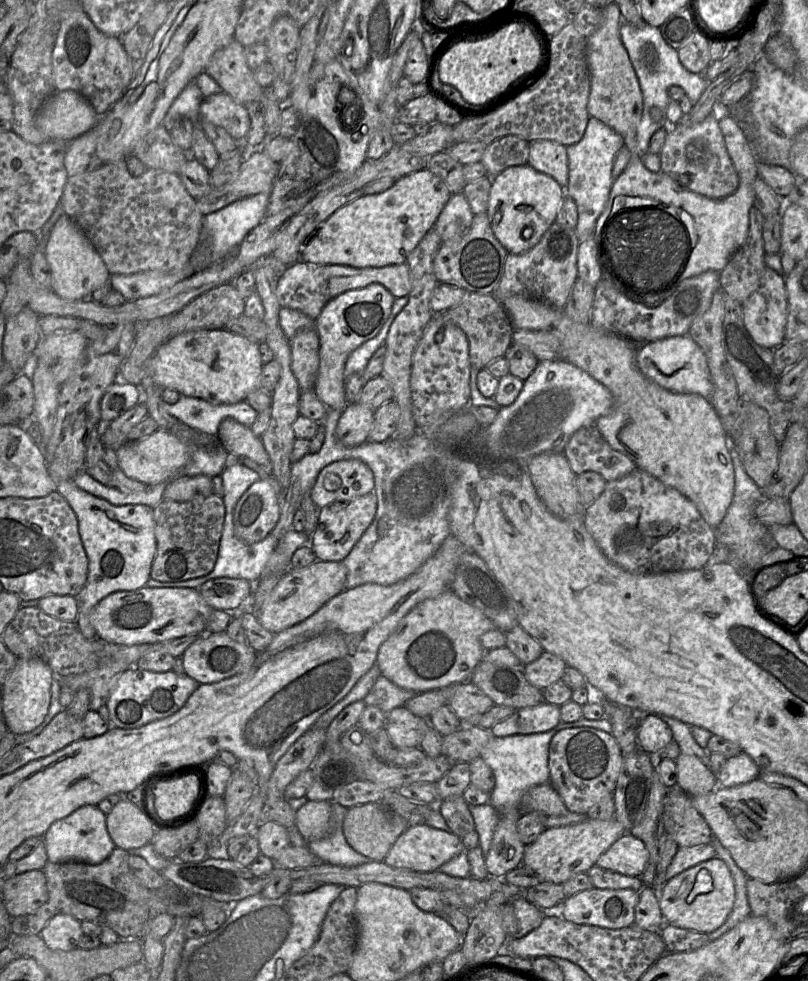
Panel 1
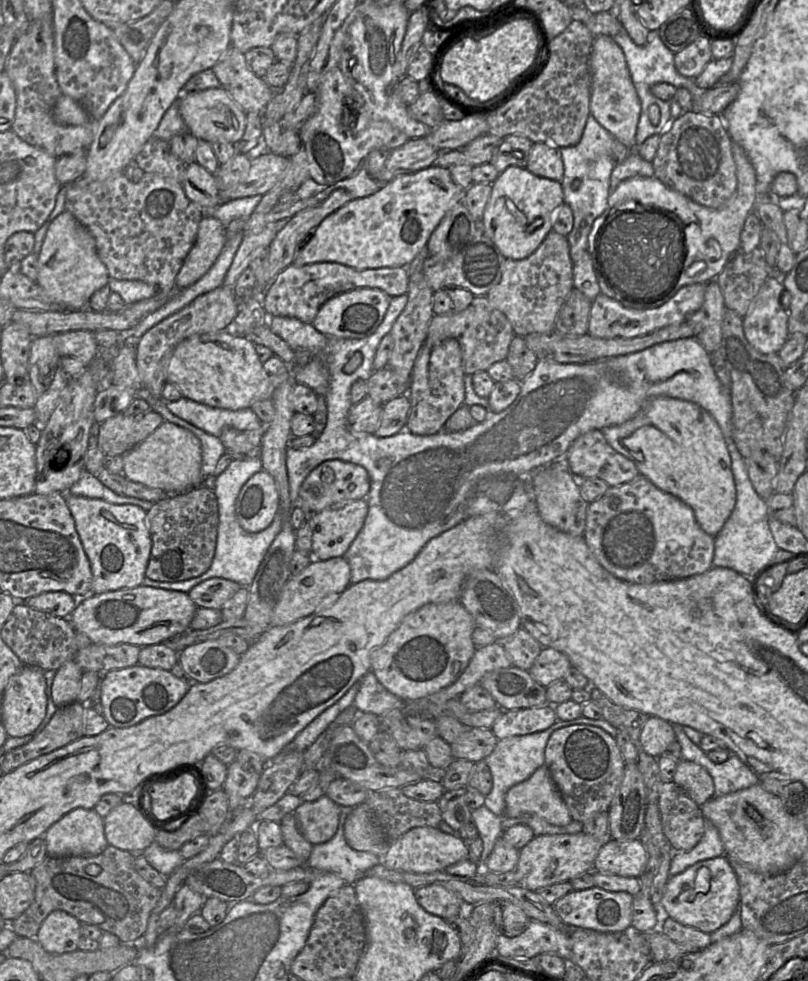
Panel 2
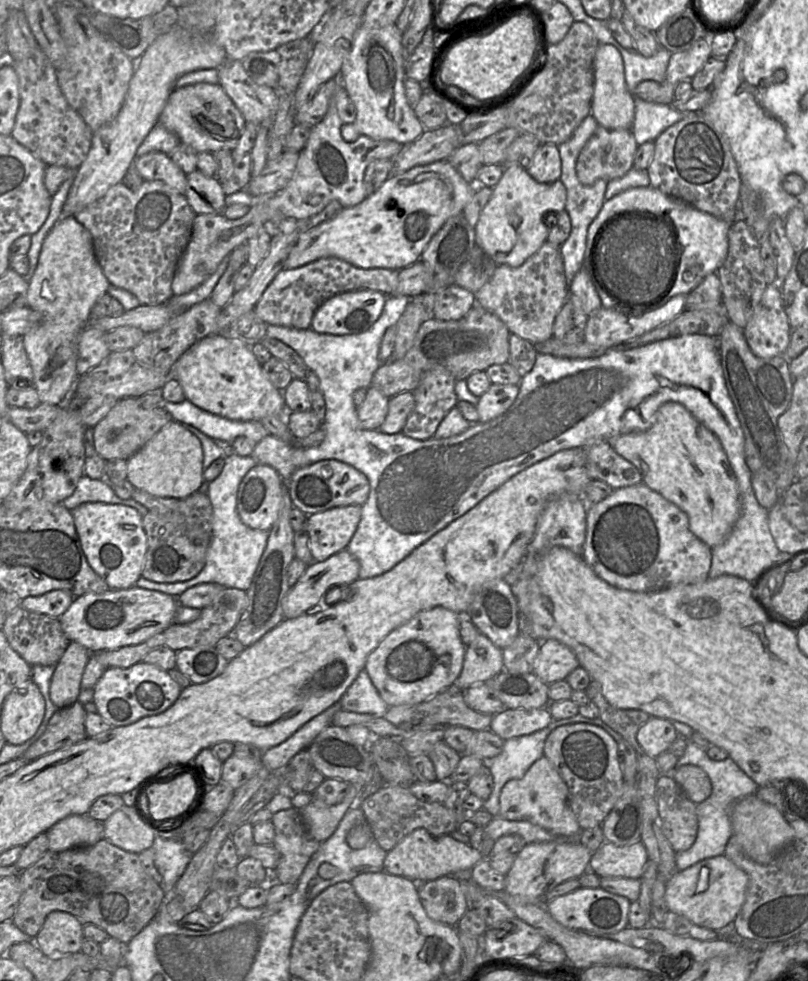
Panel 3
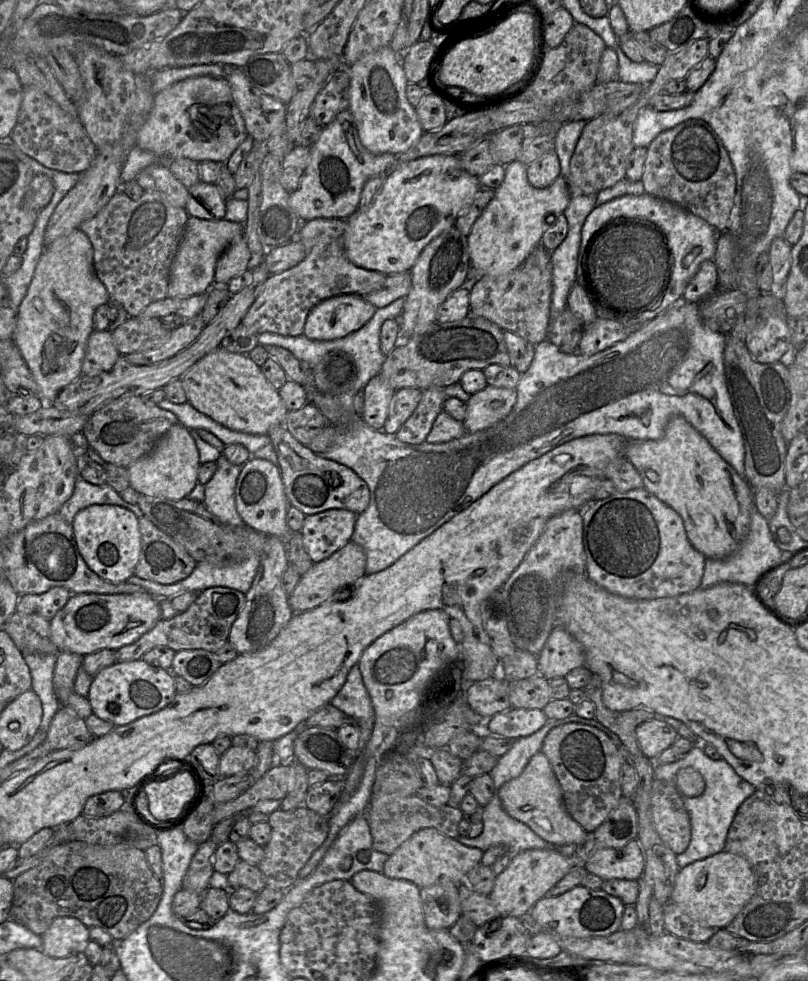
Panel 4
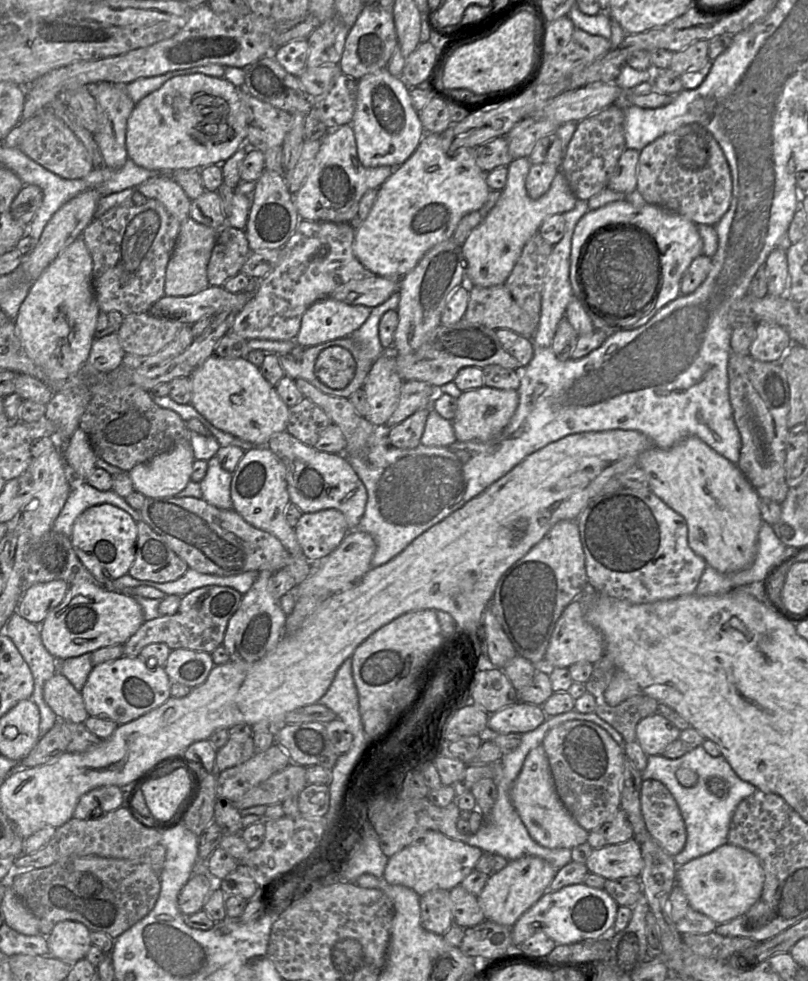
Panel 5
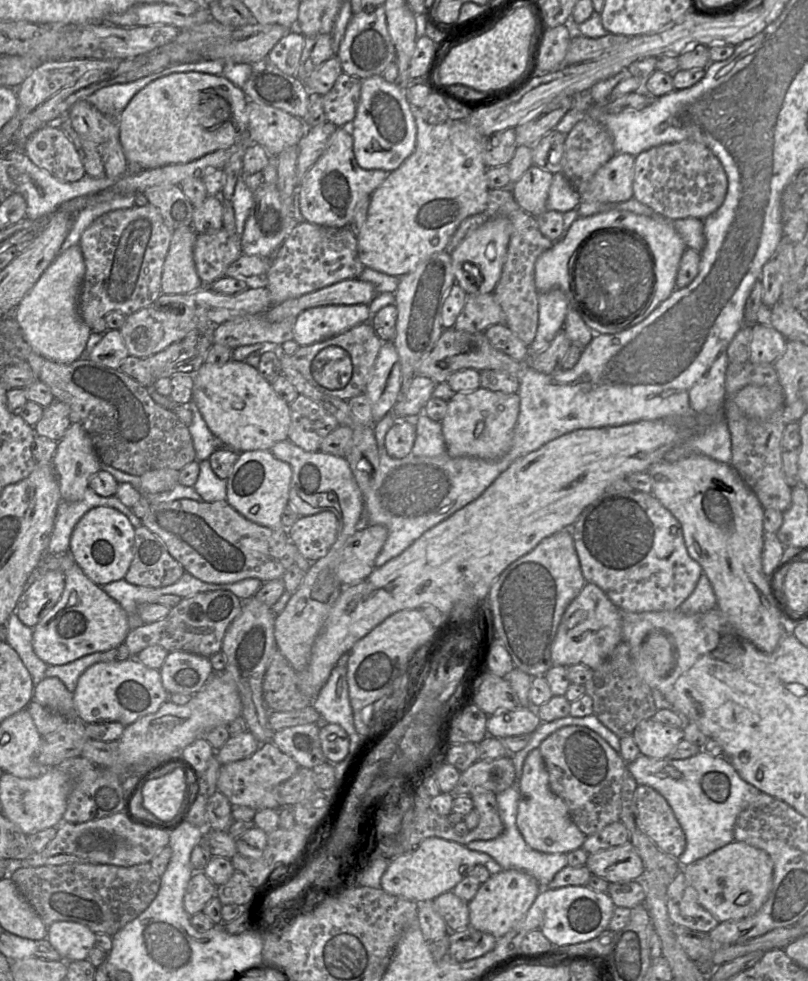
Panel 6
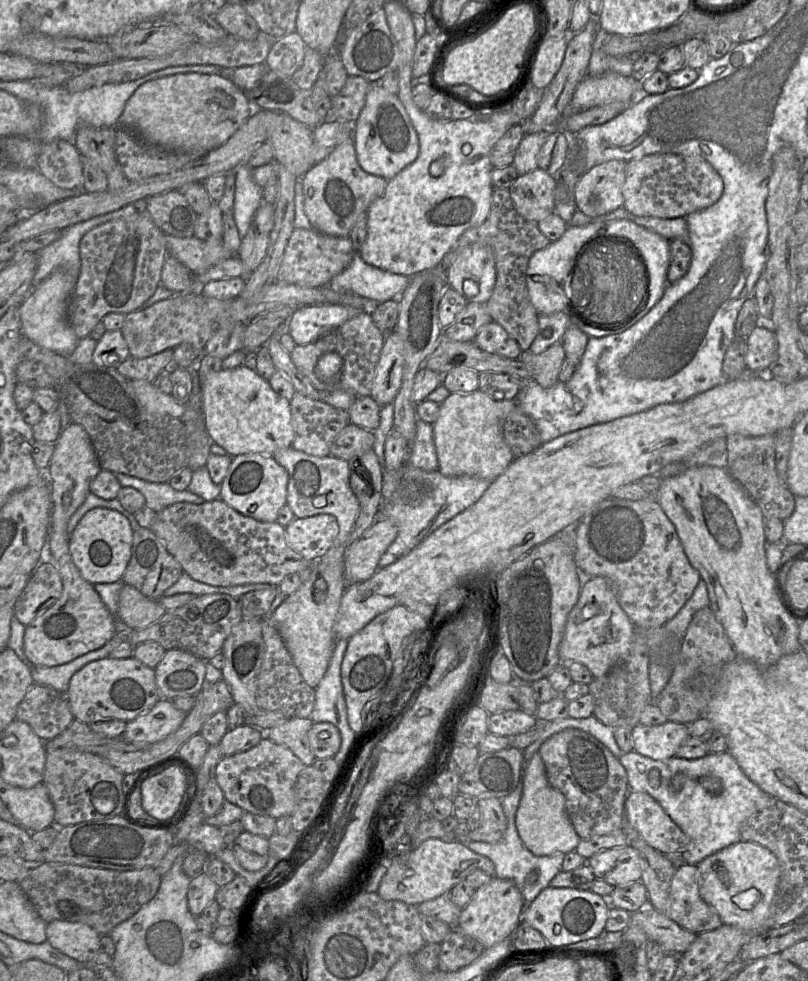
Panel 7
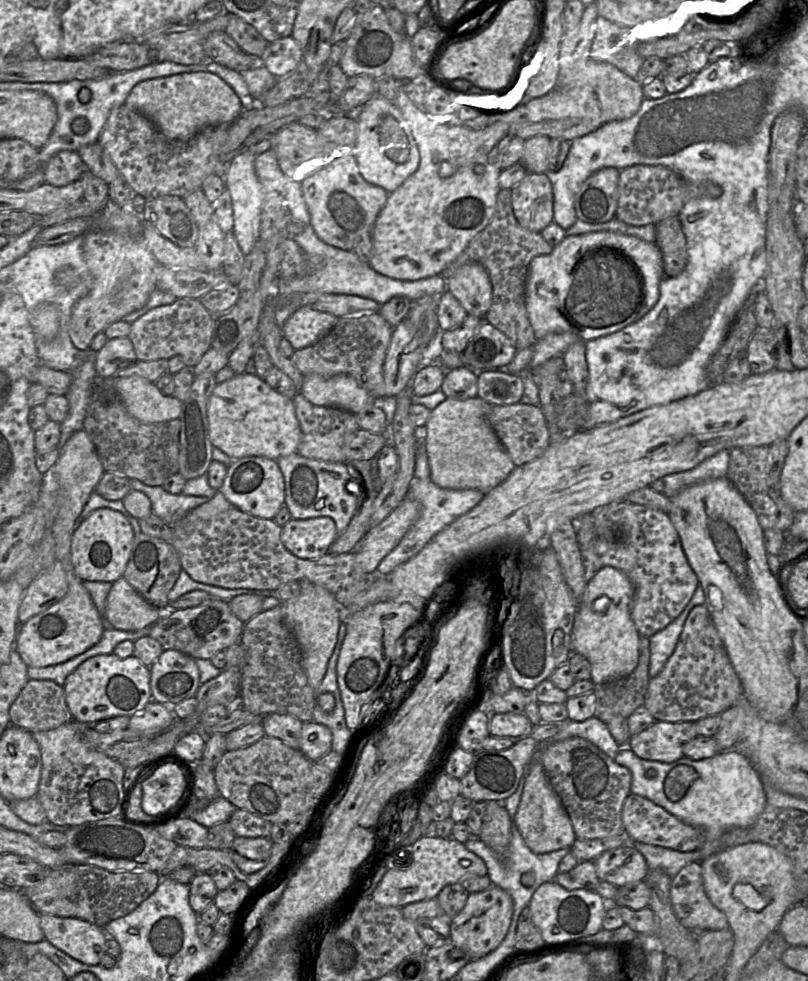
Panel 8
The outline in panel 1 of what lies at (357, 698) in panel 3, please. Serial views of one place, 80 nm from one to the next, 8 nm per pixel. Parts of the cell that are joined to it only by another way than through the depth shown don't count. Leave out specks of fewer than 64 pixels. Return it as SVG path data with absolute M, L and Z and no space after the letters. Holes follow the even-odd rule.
M379 676L363 701L366 706L376 706L388 714L394 708L405 706L416 695L416 692L400 688L384 676Z

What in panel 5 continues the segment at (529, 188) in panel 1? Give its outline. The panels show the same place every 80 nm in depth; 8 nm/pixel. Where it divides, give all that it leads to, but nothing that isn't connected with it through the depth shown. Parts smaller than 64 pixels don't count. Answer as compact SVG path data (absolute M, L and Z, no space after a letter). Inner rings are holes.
M528 157L513 159L507 166L507 181L501 196L486 218L476 226L461 245L466 260L466 279L473 286L492 287L504 284L527 241L536 233L542 222L553 214L564 214L572 210L577 198L564 174L559 171L549 190L539 199L531 199L525 181L531 163Z

